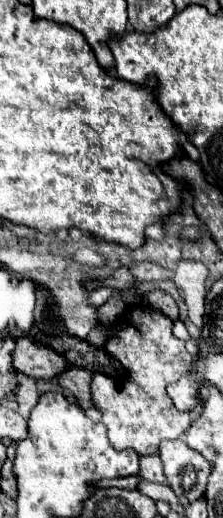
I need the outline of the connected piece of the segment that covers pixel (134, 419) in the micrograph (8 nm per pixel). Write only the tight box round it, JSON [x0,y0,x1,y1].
[91,305,193,457]

